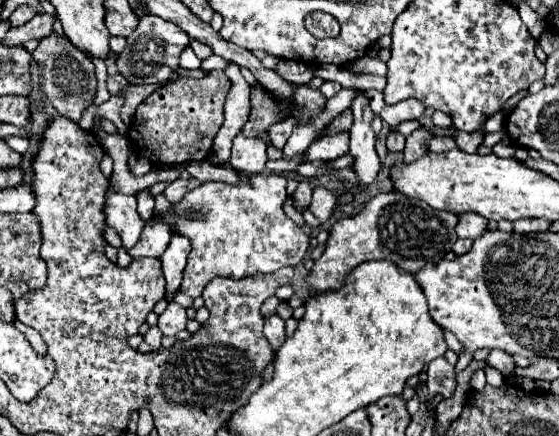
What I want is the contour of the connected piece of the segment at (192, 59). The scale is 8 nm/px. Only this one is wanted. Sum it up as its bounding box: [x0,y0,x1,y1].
[181,47,201,69]

